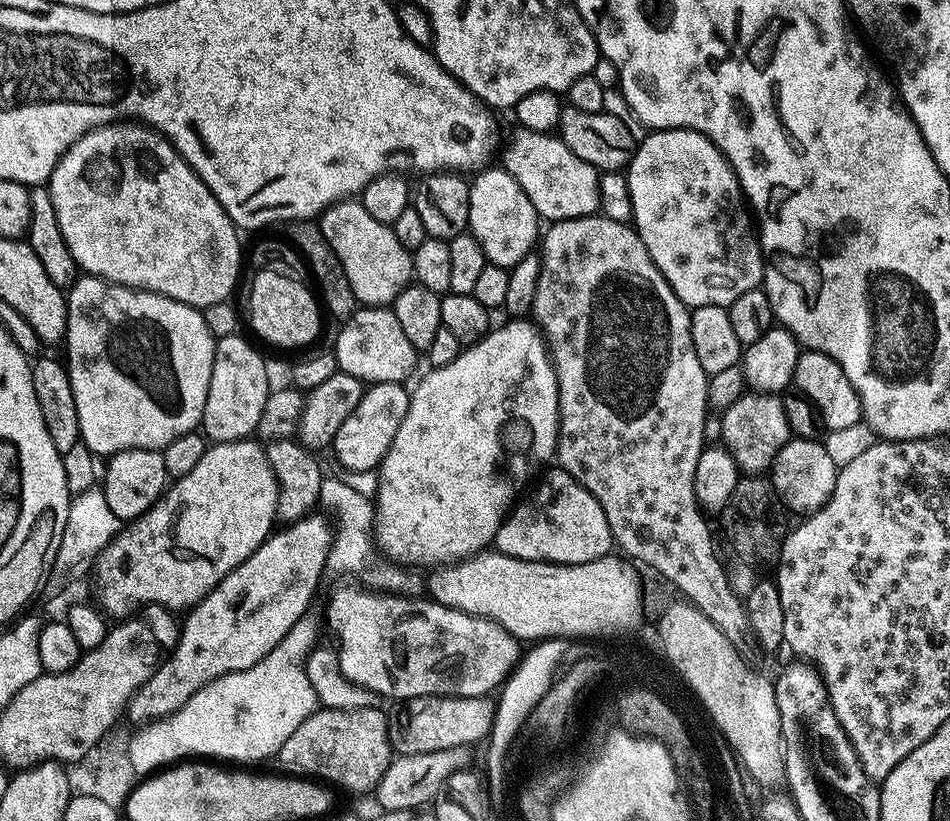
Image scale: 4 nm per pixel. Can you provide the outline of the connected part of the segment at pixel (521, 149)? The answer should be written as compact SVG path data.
M517 127L512 141L504 148L502 167L522 186L530 198L537 217L545 221L573 220L593 215L600 207L601 173L590 162L582 162L559 135L531 132Z

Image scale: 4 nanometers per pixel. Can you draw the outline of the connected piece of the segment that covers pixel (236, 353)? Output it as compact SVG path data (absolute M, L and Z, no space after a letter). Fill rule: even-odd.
M237 334L235 336L222 336L216 340L214 366L210 374L210 386L208 387L208 397L202 421L203 435L212 442L249 439L257 431L259 418L263 414L270 393L268 368L264 365L263 358L252 349L251 342L243 340L242 337L243 335Z

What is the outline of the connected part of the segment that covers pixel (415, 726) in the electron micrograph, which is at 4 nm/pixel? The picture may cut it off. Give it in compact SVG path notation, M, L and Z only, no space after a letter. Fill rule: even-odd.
M419 696L388 716L388 741L396 756L430 754L443 748L463 749L464 744L487 741L497 705L488 696Z

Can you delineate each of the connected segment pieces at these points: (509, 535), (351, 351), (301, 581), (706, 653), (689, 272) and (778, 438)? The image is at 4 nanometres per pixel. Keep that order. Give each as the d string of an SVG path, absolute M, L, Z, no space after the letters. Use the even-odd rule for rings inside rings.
M552 467L539 477L540 485L528 500L521 499L509 511L496 535L495 551L519 560L543 560L545 564L585 564L609 555L614 541L598 498L569 472Z
M360 306L343 321L340 333L336 336L336 366L339 371L354 378L374 384L399 384L407 381L412 367L416 364L418 350L406 338L402 325L388 306Z
M305 514L284 529L273 531L218 586L187 613L180 641L168 661L161 663L130 701L131 711L148 718L171 716L202 686L227 672L241 672L266 658L270 650L309 611L312 595L326 575L334 528L324 516Z
M693 604L688 606L673 606L672 612L664 615L664 636L662 644L669 665L680 671L680 676L692 687L694 695L700 699L702 707L708 711L710 719L716 723L715 731L727 740L729 748L735 753L735 758L742 765L743 771L753 776L762 784L776 784L785 779L784 754L782 751L782 737L780 734L780 715L776 705L776 689L773 683L763 680L755 671L753 665L745 662L730 646L726 634L706 618L706 614L699 612Z
M661 128L649 131L647 135L648 137L645 140L641 139L637 143L636 150L633 152L632 159L629 160L626 169L628 189L632 199L632 220L634 221L636 232L642 238L642 242L650 254L650 258L656 263L658 270L666 278L666 282L672 287L676 297L689 309L694 309L698 306L710 306L711 304L727 306L734 302L734 298L739 298L742 294L746 294L746 290L761 287L766 261L760 246L758 228L754 223L753 213L746 203L744 191L740 188L740 180L736 176L735 170L730 166L728 159L716 149L714 142L708 136L695 132L692 128Z
M749 391L740 396L738 402L723 409L722 416L724 421L720 424L720 432L724 435L723 445L735 457L736 465L744 474L767 473L782 446L786 446L792 436L784 401L771 392Z

